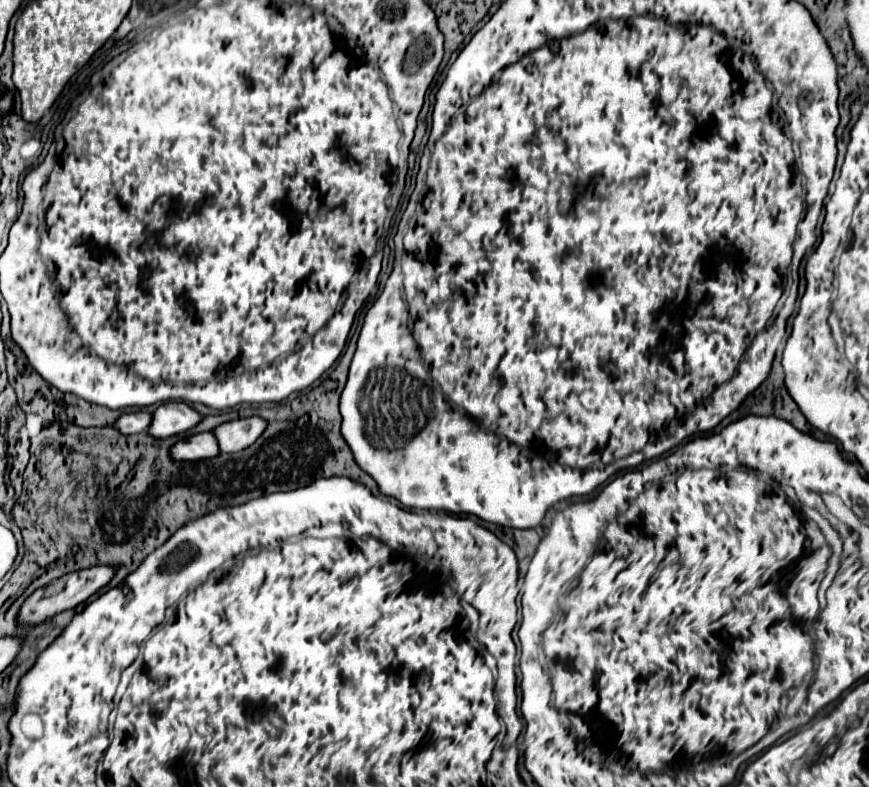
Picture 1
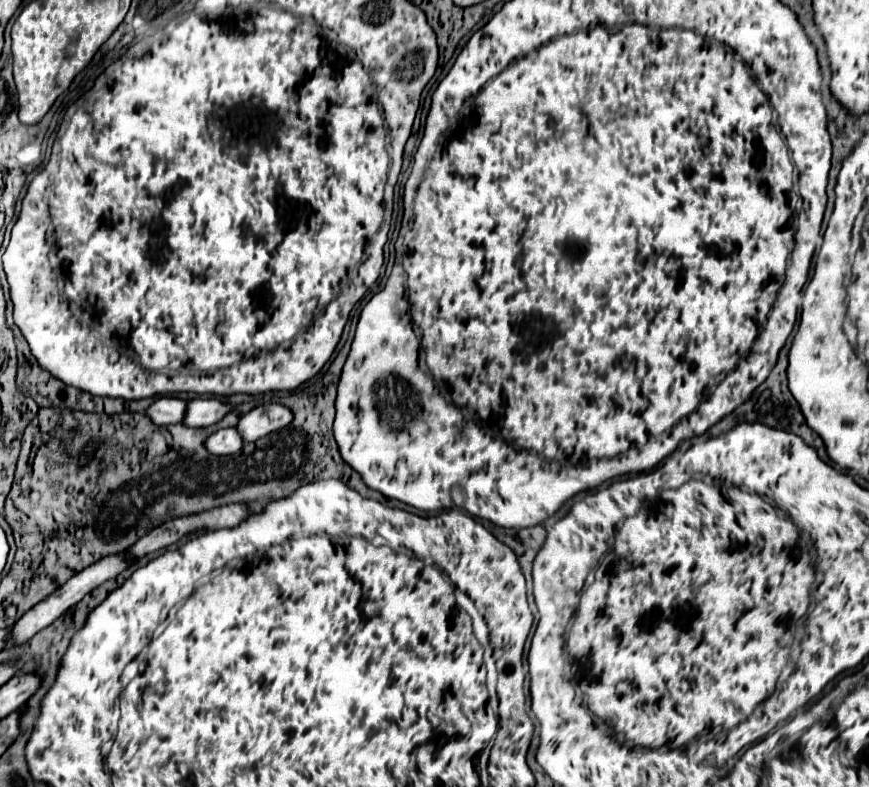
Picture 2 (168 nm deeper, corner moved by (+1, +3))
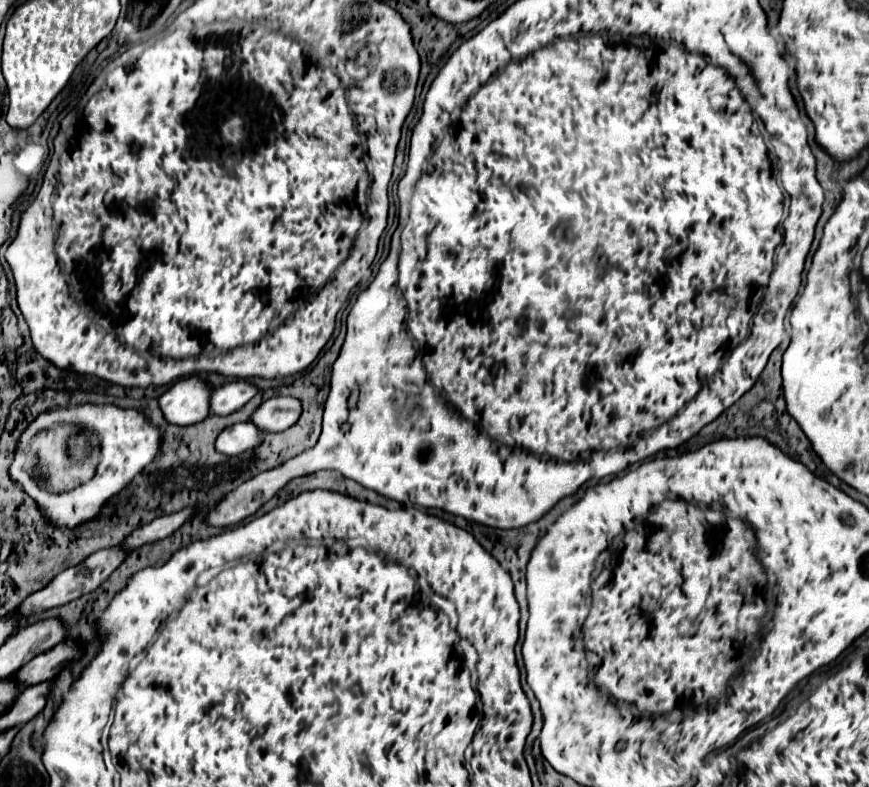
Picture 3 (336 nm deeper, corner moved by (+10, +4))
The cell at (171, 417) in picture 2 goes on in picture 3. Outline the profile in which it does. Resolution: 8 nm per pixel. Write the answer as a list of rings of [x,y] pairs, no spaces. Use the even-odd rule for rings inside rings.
[[[202,375],[184,377],[160,397],[160,409],[168,423],[194,425],[210,415],[208,397],[212,397],[212,393],[212,383],[208,383]]]

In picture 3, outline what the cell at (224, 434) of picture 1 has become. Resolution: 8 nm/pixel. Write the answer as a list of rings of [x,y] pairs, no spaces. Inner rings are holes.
[[[272,397],[264,401],[252,415],[256,423],[266,433],[278,433],[292,427],[302,413],[302,403],[296,397]]]

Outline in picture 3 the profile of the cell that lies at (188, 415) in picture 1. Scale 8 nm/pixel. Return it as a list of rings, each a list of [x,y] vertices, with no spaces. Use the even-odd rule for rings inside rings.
[[[240,379],[240,381],[226,383],[214,391],[210,401],[210,411],[212,415],[230,415],[240,407],[244,407],[256,393],[258,389],[252,381]]]

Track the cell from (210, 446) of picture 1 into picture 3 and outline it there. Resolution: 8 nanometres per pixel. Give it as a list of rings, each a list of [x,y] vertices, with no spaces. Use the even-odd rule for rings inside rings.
[[[246,421],[246,423],[236,423],[228,429],[224,429],[218,439],[216,439],[216,451],[232,457],[232,455],[240,455],[244,451],[252,451],[256,447],[260,447],[260,441],[264,437],[264,431],[260,431],[260,427],[256,427],[254,423]]]

